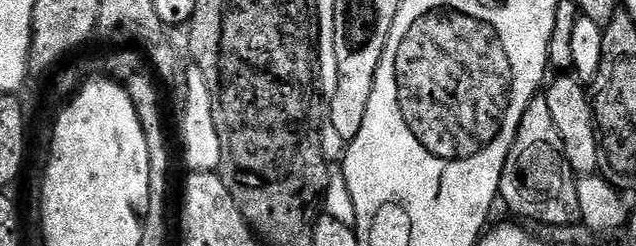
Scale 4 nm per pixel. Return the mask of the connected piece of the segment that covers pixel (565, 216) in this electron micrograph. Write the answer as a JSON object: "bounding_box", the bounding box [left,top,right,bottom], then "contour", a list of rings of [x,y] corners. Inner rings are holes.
{"bounding_box":[499,95,581,229],"contour":[[[538,95],[533,98],[530,105],[527,107],[527,112],[524,113],[523,119],[520,122],[519,129],[517,130],[515,141],[511,145],[511,149],[507,153],[507,161],[503,165],[503,173],[501,174],[501,189],[499,192],[500,202],[506,203],[511,210],[517,215],[522,215],[525,219],[530,219],[531,222],[537,223],[541,227],[563,227],[566,229],[572,228],[572,223],[575,224],[580,220],[581,214],[579,213],[579,193],[577,192],[578,176],[571,169],[571,165],[565,156],[563,149],[562,138],[559,137],[559,131],[555,128],[555,121],[552,120],[551,109],[548,108],[547,101],[543,95]]]}

